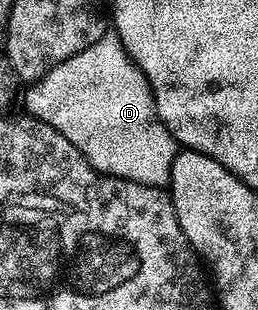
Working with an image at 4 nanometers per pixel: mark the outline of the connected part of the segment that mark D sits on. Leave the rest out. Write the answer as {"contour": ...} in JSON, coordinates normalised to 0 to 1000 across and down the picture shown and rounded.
{"contour":[[[457,110],[395,113],[372,145],[205,216],[174,252],[105,277],[93,319],[97,306],[101,345],[116,355],[105,361],[128,381],[202,403],[202,416],[217,416],[248,442],[264,442],[264,455],[279,455],[279,468],[310,481],[310,494],[384,565],[446,565],[469,577],[527,584],[562,603],[655,606],[667,532],[694,494],[698,465],[612,381],[581,265],[504,194],[504,174],[481,158]]]}

